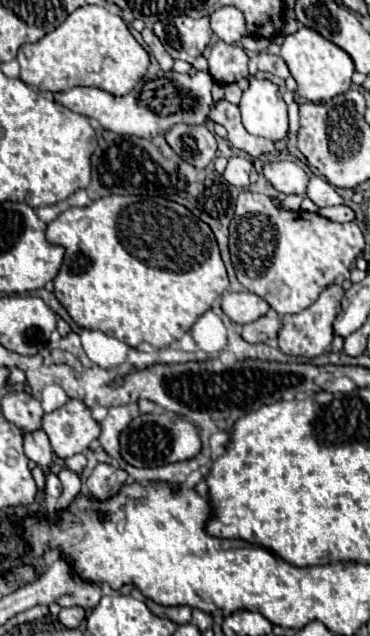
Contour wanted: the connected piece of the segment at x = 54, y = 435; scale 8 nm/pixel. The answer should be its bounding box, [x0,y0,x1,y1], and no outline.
[42,399,100,459]

